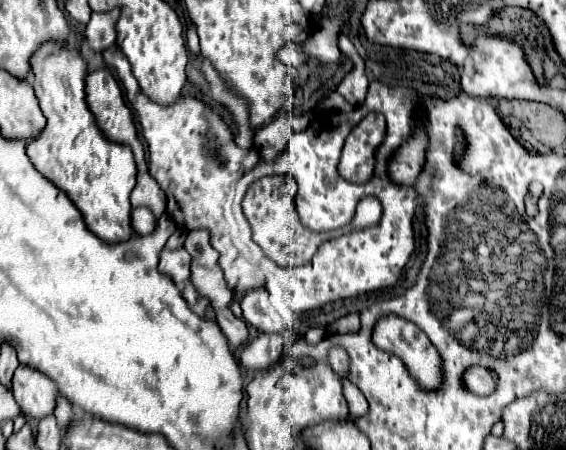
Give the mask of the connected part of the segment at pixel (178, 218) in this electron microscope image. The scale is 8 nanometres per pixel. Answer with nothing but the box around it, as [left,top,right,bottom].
[103,45,263,295]

